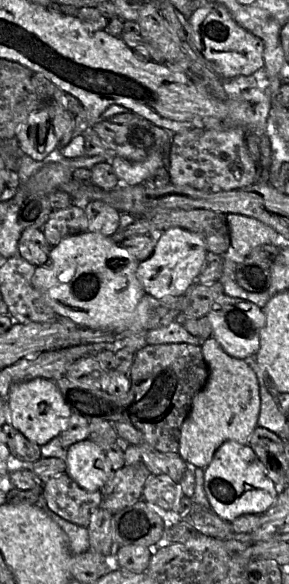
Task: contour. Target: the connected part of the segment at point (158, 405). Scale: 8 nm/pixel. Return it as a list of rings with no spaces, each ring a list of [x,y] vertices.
[[[179,343],[146,344],[136,352],[128,376],[131,386],[123,396],[110,395],[101,389],[83,388],[66,377],[55,382],[72,413],[87,420],[102,418],[112,424],[129,422],[142,433],[144,443],[163,453],[178,453],[181,427],[192,399],[208,380],[208,368],[201,347]]]

